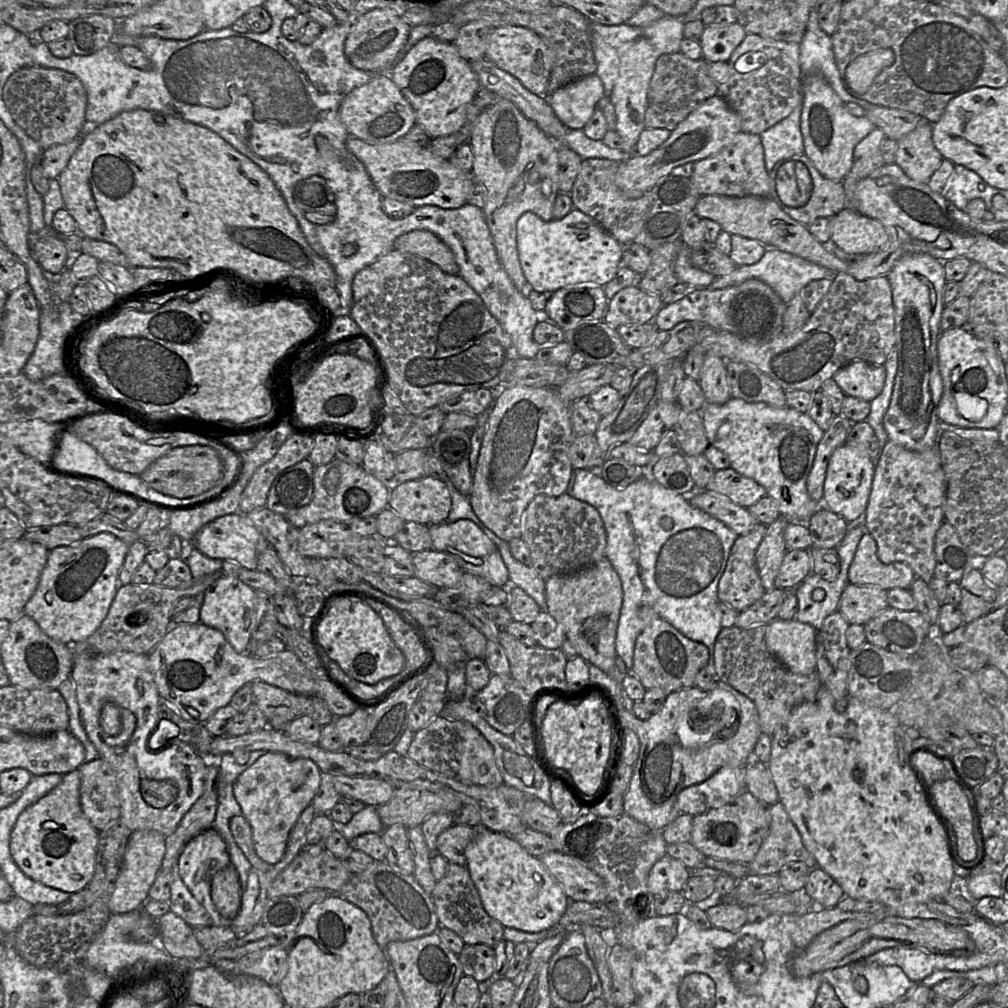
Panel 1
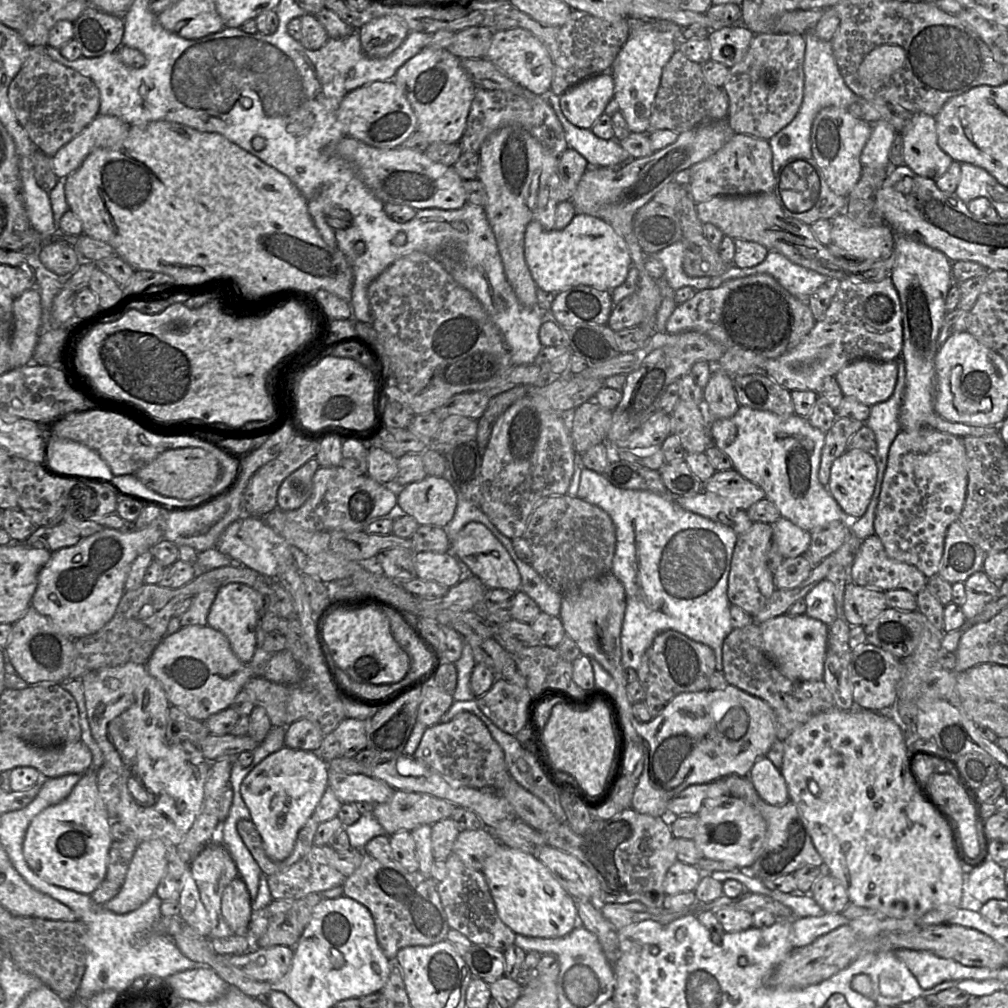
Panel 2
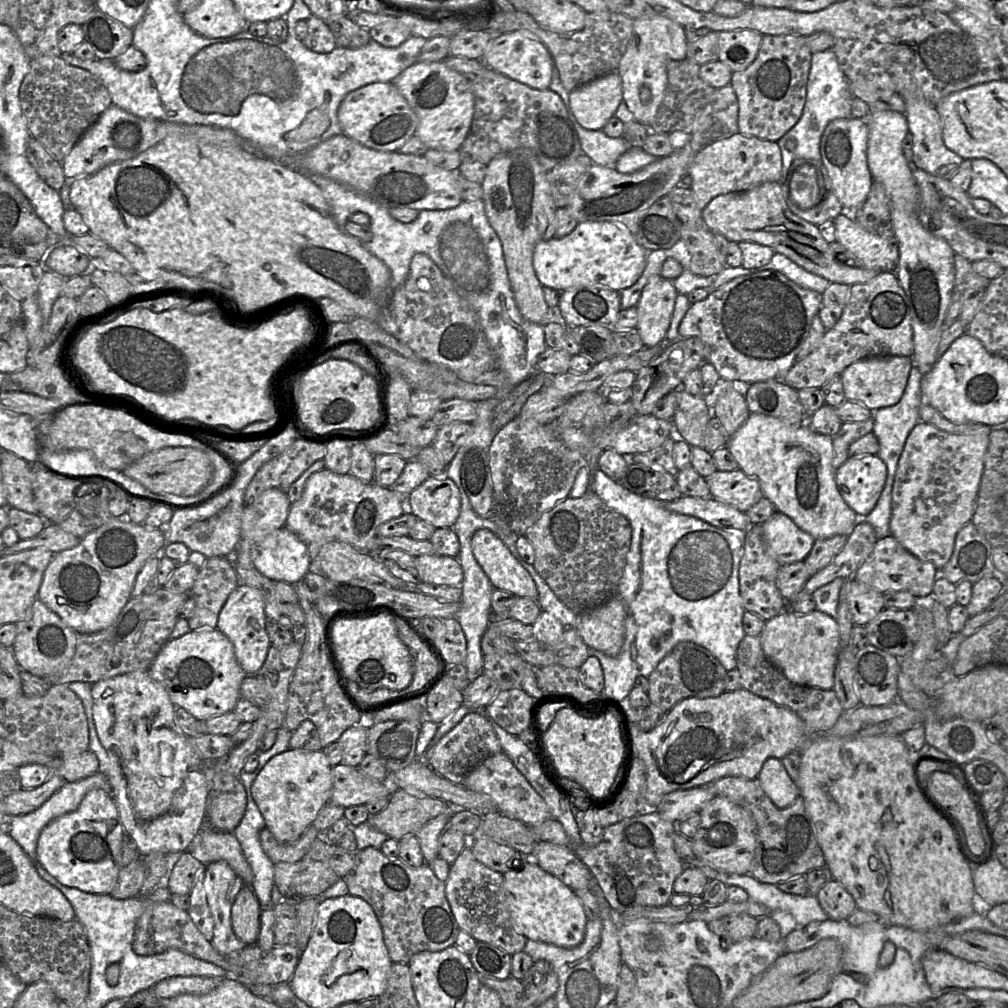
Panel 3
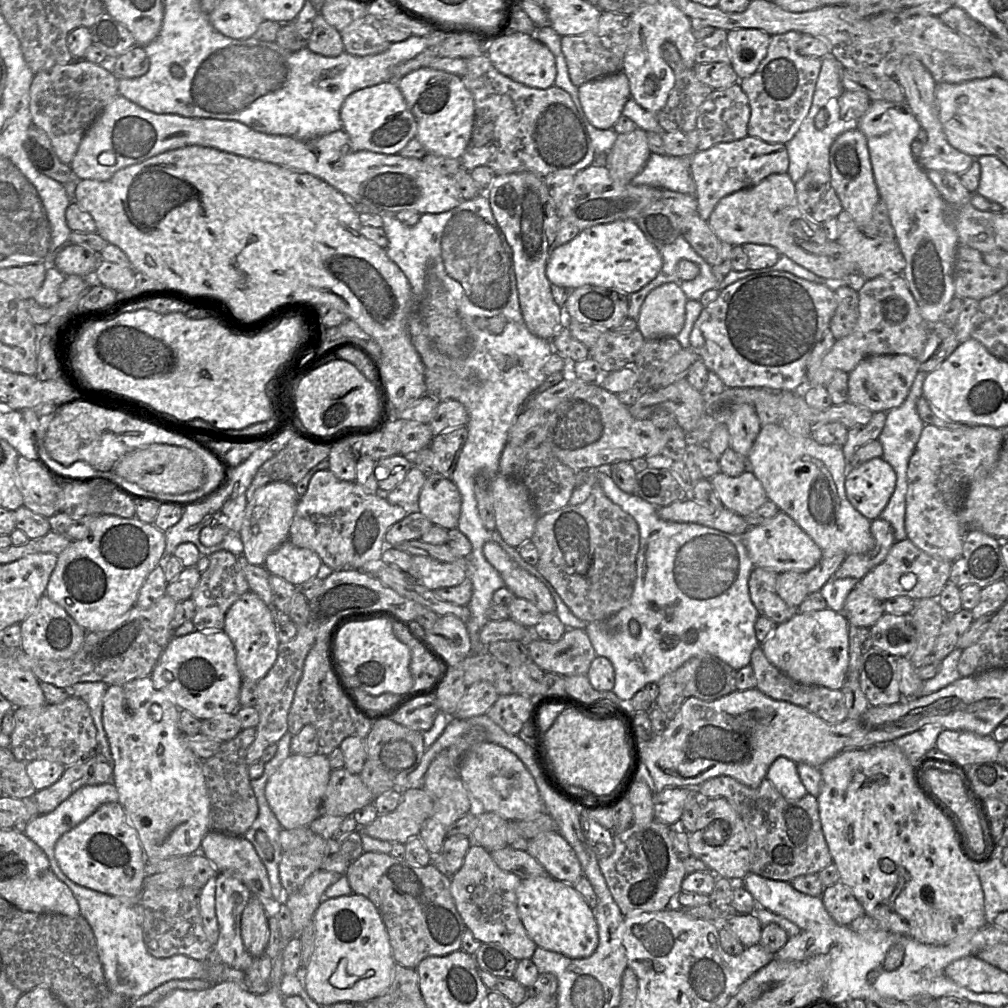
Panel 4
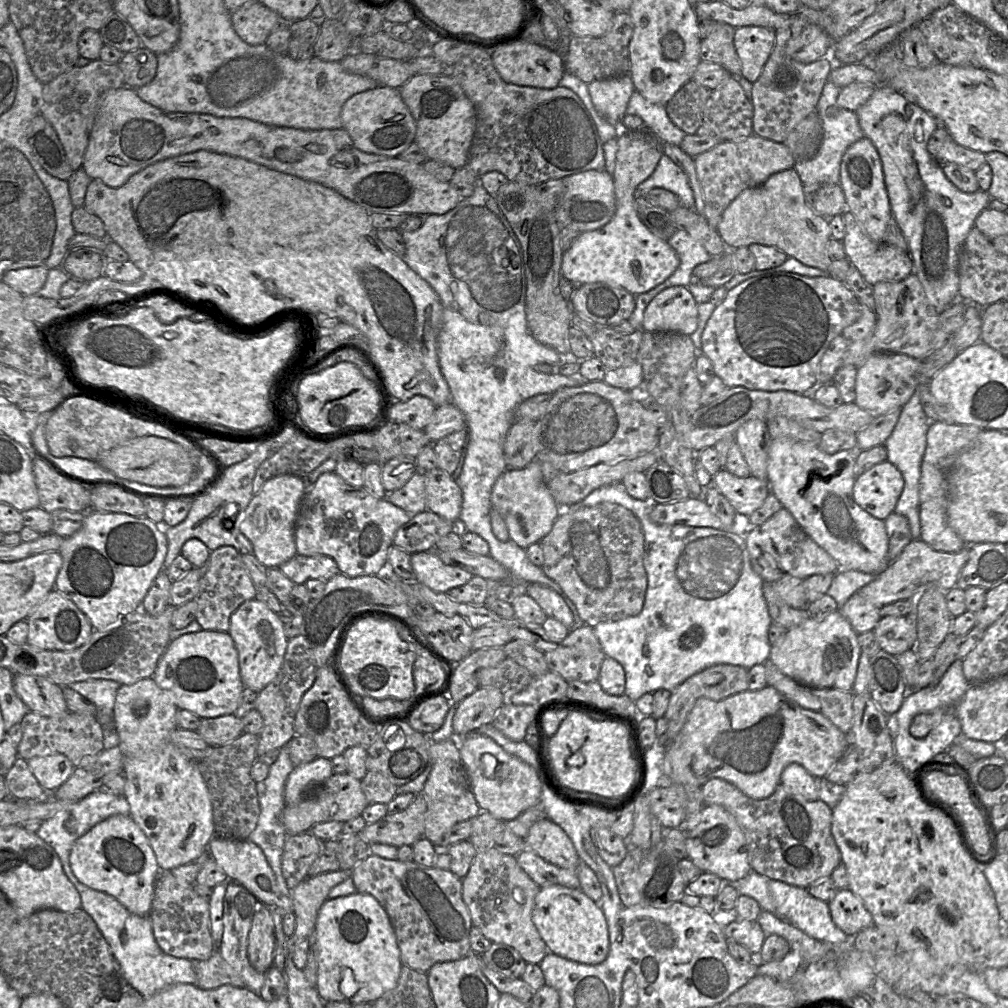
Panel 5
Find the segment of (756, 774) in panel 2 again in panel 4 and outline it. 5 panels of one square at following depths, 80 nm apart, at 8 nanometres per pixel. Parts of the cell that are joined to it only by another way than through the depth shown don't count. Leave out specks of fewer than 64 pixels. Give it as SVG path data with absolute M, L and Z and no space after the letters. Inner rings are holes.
M778 757L769 767L766 779L771 781L786 799L799 800L808 794L797 771L797 764L786 757Z

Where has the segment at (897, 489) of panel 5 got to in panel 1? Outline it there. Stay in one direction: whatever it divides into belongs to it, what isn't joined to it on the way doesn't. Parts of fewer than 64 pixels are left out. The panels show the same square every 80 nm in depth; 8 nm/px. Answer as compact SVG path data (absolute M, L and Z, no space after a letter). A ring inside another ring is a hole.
M847 444L838 447L827 465L821 501L824 508L842 517L846 522L858 518L866 510L874 468L874 463L863 450Z

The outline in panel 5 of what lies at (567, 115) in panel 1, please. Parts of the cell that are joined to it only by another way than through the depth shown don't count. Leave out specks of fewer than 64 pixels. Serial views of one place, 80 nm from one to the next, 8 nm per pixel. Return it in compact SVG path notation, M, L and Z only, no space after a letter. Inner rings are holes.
M628 74L593 81L588 84L588 89L595 110L611 124L622 120L634 93Z

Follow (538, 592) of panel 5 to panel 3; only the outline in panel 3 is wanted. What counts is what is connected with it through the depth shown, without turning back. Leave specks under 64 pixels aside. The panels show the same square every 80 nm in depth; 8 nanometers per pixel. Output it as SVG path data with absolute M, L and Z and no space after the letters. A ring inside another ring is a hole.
M477 530L471 539L471 550L496 590L536 601L538 593L534 580L494 533Z

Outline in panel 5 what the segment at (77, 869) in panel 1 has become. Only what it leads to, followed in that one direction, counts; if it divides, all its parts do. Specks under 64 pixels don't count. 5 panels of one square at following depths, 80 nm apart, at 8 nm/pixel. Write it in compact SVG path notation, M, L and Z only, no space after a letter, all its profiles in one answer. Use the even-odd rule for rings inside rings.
M114 815L95 825L75 842L69 863L83 885L115 898L134 915L149 915L160 869L147 837L129 816Z

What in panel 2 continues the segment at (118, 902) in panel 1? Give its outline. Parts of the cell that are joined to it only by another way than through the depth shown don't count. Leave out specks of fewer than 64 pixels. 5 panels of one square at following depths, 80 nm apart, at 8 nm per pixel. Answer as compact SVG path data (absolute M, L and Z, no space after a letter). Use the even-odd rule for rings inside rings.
M162 840L138 843L119 893L103 904L117 915L133 912L156 891L168 866L167 844Z

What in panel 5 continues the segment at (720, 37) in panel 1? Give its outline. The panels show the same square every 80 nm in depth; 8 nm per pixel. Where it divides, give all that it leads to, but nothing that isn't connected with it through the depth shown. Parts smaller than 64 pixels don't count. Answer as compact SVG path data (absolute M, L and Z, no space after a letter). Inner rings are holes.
M761 26L735 28L734 46L742 64L741 76L751 83L761 75L775 44L776 31Z

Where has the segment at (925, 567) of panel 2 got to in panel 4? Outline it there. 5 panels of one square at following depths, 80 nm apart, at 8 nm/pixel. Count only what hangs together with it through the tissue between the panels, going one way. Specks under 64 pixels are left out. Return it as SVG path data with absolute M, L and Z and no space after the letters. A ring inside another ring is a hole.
M925 424L907 468L904 520L907 539L936 559L955 561L959 558L966 533L959 513L965 489L975 477L991 471L1003 440L1003 431L989 426L964 425L949 430Z

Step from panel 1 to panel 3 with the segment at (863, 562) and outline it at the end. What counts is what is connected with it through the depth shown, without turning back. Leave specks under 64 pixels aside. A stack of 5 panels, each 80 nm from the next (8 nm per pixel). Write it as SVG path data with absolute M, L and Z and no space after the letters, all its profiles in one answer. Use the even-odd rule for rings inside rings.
M894 537L877 539L874 549L864 563L856 570L853 579L876 591L907 591L914 597L925 597L932 594L933 585L940 571L931 563L925 562L907 551Z

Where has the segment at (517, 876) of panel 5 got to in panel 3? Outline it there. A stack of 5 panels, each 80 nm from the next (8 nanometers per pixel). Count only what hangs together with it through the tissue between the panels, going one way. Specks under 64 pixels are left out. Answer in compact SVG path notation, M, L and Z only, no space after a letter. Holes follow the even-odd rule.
M469 847L450 865L445 894L460 930L476 941L500 948L509 955L524 951L528 939L518 934L513 927L503 874L480 863Z

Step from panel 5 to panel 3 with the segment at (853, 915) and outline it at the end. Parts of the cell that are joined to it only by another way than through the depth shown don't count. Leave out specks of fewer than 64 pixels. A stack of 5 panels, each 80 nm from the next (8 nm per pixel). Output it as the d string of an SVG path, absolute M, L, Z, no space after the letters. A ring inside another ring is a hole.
M835 879L827 882L816 897L829 918L847 919L858 907L852 895Z

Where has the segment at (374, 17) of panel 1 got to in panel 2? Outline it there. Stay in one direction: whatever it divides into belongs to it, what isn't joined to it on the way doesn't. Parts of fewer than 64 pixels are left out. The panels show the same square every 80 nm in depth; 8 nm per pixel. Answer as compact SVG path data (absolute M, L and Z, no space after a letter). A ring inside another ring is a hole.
M382 16L360 29L361 46L370 58L384 58L394 52L408 36L410 30L400 17Z

